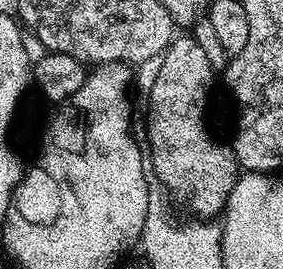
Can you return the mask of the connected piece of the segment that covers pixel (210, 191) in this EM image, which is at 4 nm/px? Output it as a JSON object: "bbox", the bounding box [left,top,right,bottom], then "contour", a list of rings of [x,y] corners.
{"bbox":[146,34,240,218],"contour":[[[193,34],[175,35],[174,39],[170,41],[166,51],[161,55],[162,61],[160,62],[160,70],[156,70],[153,74],[152,86],[148,90],[148,96],[150,96],[150,109],[146,112],[146,140],[150,143],[150,152],[148,148],[148,162],[154,166],[154,172],[157,181],[166,189],[167,193],[175,201],[178,200],[187,208],[187,213],[193,214],[198,218],[214,218],[219,215],[225,209],[228,202],[228,194],[232,194],[232,186],[236,183],[240,175],[240,169],[238,166],[238,160],[234,157],[234,149],[229,143],[226,144],[217,136],[216,133],[210,129],[210,120],[206,117],[206,111],[210,108],[210,91],[214,88],[214,76],[216,76],[216,70],[212,66],[212,62],[208,62],[208,58],[204,55],[204,49],[201,48],[200,42],[196,42],[196,38]]]}

